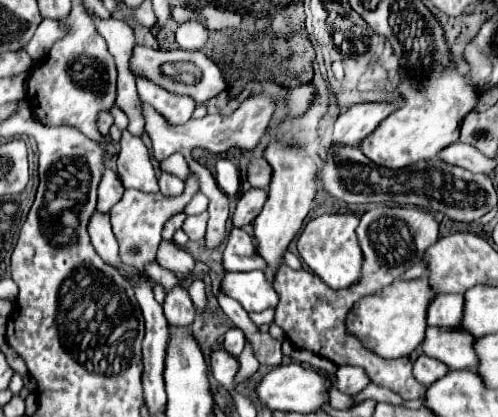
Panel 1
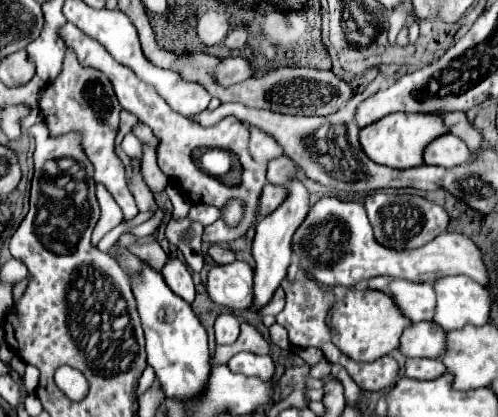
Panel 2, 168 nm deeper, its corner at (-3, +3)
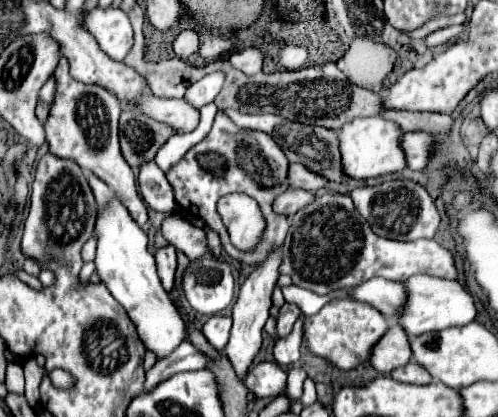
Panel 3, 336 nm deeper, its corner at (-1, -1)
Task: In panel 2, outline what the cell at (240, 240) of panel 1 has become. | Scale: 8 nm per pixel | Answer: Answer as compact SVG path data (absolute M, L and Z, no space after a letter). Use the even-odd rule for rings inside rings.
M212 245L208 253L210 253L210 257L212 257L216 263L220 263L220 265L228 265L228 263L236 261L236 253L234 253L234 251L228 251L226 247L220 247L220 245Z

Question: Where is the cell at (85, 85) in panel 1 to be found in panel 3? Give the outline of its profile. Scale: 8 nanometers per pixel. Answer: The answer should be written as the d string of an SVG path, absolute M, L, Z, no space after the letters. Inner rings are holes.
M64 57L60 59L54 75L58 79L58 87L54 95L54 105L44 123L50 153L62 159L76 161L82 169L92 171L100 179L112 175L106 179L108 185L112 185L116 197L128 209L136 223L143 226L148 220L148 207L136 189L136 177L122 157L118 143L118 117L122 113L120 101L114 97L114 93L100 85L86 85L72 79L68 61Z

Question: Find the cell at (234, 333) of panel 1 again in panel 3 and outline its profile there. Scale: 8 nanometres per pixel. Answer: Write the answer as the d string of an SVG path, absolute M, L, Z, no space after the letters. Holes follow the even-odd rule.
M212 315L204 327L202 333L206 335L206 339L210 341L210 345L218 351L222 351L226 347L228 335L230 335L230 325L232 325L232 317L222 317L222 315Z

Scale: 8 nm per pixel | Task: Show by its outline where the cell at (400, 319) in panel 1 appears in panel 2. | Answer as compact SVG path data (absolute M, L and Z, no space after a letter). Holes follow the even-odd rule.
M348 289L348 293L334 303L330 311L330 327L334 345L352 359L376 361L390 351L398 349L400 333L412 325L404 313L396 311L394 301L386 297L386 291L378 289Z

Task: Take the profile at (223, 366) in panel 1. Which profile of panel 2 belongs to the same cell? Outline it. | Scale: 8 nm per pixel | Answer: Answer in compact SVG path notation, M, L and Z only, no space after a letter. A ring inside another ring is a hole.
M236 353L228 361L228 369L232 373L242 373L248 377L260 377L262 381L270 381L274 375L274 361L268 355L254 355L254 353Z

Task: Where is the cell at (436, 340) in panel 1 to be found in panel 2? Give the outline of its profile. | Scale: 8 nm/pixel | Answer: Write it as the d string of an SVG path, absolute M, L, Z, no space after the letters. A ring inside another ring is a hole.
M434 321L414 323L402 333L400 351L406 357L440 357L444 353L444 337L446 331Z

